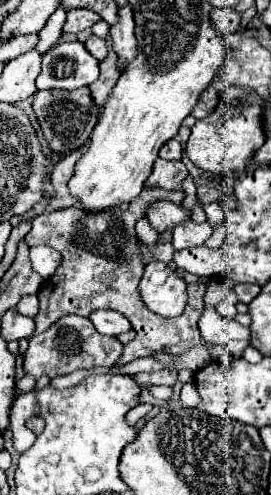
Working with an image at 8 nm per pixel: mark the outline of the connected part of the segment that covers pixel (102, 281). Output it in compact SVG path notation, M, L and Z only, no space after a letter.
M144 189L142 195L130 203L128 211L112 209L112 211L100 211L100 215L88 215L82 207L68 207L58 211L46 211L32 219L32 229L24 237L24 241L32 245L48 245L62 253L62 265L58 267L58 273L50 277L40 291L40 311L34 317L36 331L34 335L43 333L60 317L76 313L80 317L88 317L96 309L112 309L122 313L134 327L136 339L130 341L124 347L124 353L118 361L118 365L126 365L138 357L150 357L154 351L164 351L172 355L180 355L190 351L192 347L204 345L206 341L200 335L198 321L204 313L204 293L206 285L202 283L188 284L188 303L180 317L166 319L160 317L148 307L144 307L138 283L144 273L145 265L141 257L138 235L134 229L134 223L144 215L146 207L152 201L169 200L180 205L185 197L183 191L162 191L162 189Z

